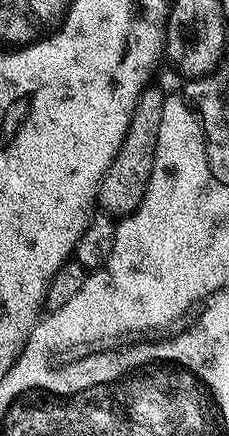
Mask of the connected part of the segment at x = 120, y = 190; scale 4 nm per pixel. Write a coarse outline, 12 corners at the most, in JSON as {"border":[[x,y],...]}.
{"border":[[148,87],[98,188],[115,219],[144,199],[167,94]]}

